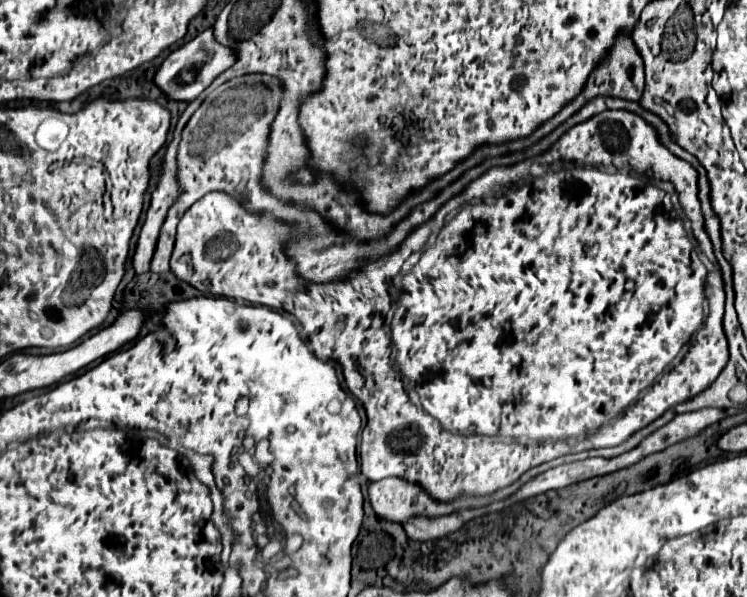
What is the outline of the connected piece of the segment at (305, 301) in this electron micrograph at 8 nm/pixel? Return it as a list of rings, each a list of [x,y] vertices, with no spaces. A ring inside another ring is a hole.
[[[605,110],[605,112],[601,112],[601,114],[597,114],[597,116],[593,116],[593,118],[589,118],[589,120],[585,120],[585,122],[581,122],[581,124],[577,124],[577,126],[573,126],[573,128],[569,128],[569,130],[567,130],[567,132],[565,132],[565,134],[563,134],[563,136],[561,136],[561,138],[559,138],[559,140],[557,140],[557,142],[555,142],[555,144],[553,144],[553,146],[551,146],[551,148],[550,148],[550,149],[549,149],[549,150],[548,150],[548,151],[547,151],[547,152],[545,152],[545,153],[544,153],[544,154],[543,154],[543,155],[541,155],[541,156],[539,156],[539,162],[540,162],[540,163],[541,163],[541,164],[542,164],[542,165],[547,165],[547,166],[552,166],[552,165],[554,165],[554,164],[555,164],[555,166],[553,166],[553,168],[549,168],[549,172],[547,172],[547,174],[545,174],[545,176],[537,176],[537,178],[533,178],[533,180],[531,180],[531,182],[525,182],[525,180],[527,180],[527,178],[528,178],[528,181],[530,181],[530,178],[531,178],[531,172],[530,172],[530,167],[531,167],[531,165],[532,165],[532,163],[533,163],[533,162],[534,162],[534,159],[528,159],[528,160],[525,160],[525,161],[523,161],[523,162],[520,162],[520,163],[517,163],[517,164],[514,164],[514,165],[511,165],[511,166],[495,166],[495,168],[491,168],[491,170],[487,170],[487,172],[485,172],[485,174],[481,174],[481,176],[479,176],[479,178],[477,178],[477,180],[473,180],[473,182],[471,182],[471,184],[473,184],[473,186],[471,186],[471,184],[469,184],[469,186],[467,186],[467,188],[465,188],[465,190],[463,190],[463,192],[461,192],[461,194],[457,194],[457,196],[453,196],[453,198],[451,198],[451,200],[447,200],[447,202],[445,202],[445,204],[443,204],[443,206],[441,206],[441,208],[439,208],[439,210],[437,210],[437,214],[435,214],[435,216],[433,216],[433,218],[429,218],[429,220],[427,220],[427,222],[423,222],[423,224],[419,224],[419,226],[417,226],[417,228],[415,228],[415,230],[413,230],[413,232],[411,232],[411,234],[409,234],[409,236],[407,236],[407,238],[405,238],[405,240],[403,240],[403,242],[401,242],[401,246],[399,246],[399,248],[395,248],[395,250],[393,250],[393,252],[391,252],[391,254],[389,254],[389,255],[388,255],[388,256],[385,256],[385,257],[382,257],[382,258],[381,258],[381,259],[379,259],[379,260],[377,260],[377,261],[375,261],[375,262],[367,262],[367,264],[363,264],[363,266],[359,266],[359,268],[353,268],[353,270],[351,270],[351,272],[349,272],[349,274],[345,274],[345,278],[343,278],[343,280],[341,280],[341,282],[325,282],[325,286],[317,286],[317,282],[301,282],[301,274],[297,274],[297,270],[295,270],[295,272],[293,272],[293,262],[289,262],[289,256],[287,256],[287,252],[285,252],[285,244],[287,244],[287,242],[289,242],[289,240],[291,240],[291,238],[293,238],[293,236],[295,236],[295,232],[299,232],[299,224],[295,224],[295,222],[285,222],[285,220],[281,220],[281,218],[277,218],[277,216],[273,216],[273,214],[261,214],[261,212],[249,212],[249,210],[247,210],[247,208],[245,208],[245,206],[243,206],[243,204],[241,204],[241,202],[239,202],[239,200],[237,200],[237,198],[229,198],[229,194],[221,194],[221,190],[219,190],[219,192],[213,192],[213,194],[207,194],[207,196],[203,196],[203,198],[201,198],[201,200],[197,200],[197,202],[195,202],[195,204],[193,204],[193,206],[191,206],[191,208],[189,208],[189,210],[187,210],[187,212],[185,212],[185,216],[183,216],[183,218],[181,218],[181,222],[179,222],[179,226],[177,226],[177,240],[175,240],[175,250],[173,250],[173,256],[171,256],[171,270],[173,270],[173,274],[175,274],[175,276],[177,276],[177,278],[179,278],[179,280],[183,280],[183,282],[187,282],[187,284],[191,284],[191,286],[195,286],[195,288],[197,288],[197,290],[199,290],[199,292],[203,292],[203,294],[211,294],[211,296],[223,296],[223,298],[233,298],[233,300],[243,300],[243,302],[251,302],[251,304],[263,304],[263,306],[269,306],[269,308],[277,308],[277,310],[285,310],[285,312],[289,312],[289,314],[293,314],[293,316],[295,316],[295,318],[297,318],[297,320],[299,320],[299,322],[301,322],[301,326],[303,326],[303,328],[305,328],[305,332],[307,332],[307,338],[309,338],[309,346],[311,346],[311,350],[313,350],[313,352],[315,352],[315,356],[317,356],[317,358],[323,358],[323,360],[337,360],[337,362],[339,362],[339,364],[341,364],[341,368],[343,368],[343,378],[345,378],[345,384],[347,384],[347,388],[349,388],[349,390],[351,390],[351,394],[353,394],[353,396],[357,396],[357,398],[359,398],[359,400],[361,400],[361,402],[363,402],[363,408],[365,408],[365,414],[367,414],[367,426],[365,426],[365,428],[363,428],[363,440],[361,440],[361,452],[359,452],[359,456],[361,456],[361,474],[363,474],[363,476],[365,476],[365,478],[367,478],[367,480],[369,480],[369,482],[373,482],[373,480],[381,480],[381,478],[389,478],[389,476],[397,476],[397,478],[405,478],[405,480],[407,480],[407,482],[413,482],[413,484],[419,484],[419,486],[421,486],[421,488],[423,488],[423,490],[425,490],[425,492],[427,492],[427,494],[429,494],[429,496],[431,496],[431,498],[433,498],[433,500],[437,500],[437,502],[453,502],[453,500],[457,500],[457,498],[463,498],[463,496],[487,496],[487,494],[493,494],[493,492],[497,492],[497,490],[501,490],[501,488],[507,488],[507,486],[511,486],[511,484],[513,484],[513,482],[517,482],[517,480],[519,480],[519,478],[521,478],[521,474],[525,474],[525,472],[527,472],[527,470],[529,470],[529,468],[533,468],[533,466],[539,466],[539,464],[543,464],[543,462],[547,462],[547,460],[551,460],[551,458],[555,458],[555,456],[563,456],[563,454],[569,454],[569,452],[581,452],[581,450],[591,450],[591,448],[607,448],[607,446],[617,446],[617,444],[621,444],[621,442],[625,442],[625,440],[627,440],[627,438],[629,438],[629,436],[631,436],[631,434],[635,434],[635,432],[637,432],[637,430],[641,430],[641,428],[645,428],[645,426],[649,426],[649,424],[651,424],[651,422],[653,422],[653,420],[657,420],[657,418],[659,418],[659,416],[663,416],[663,414],[665,414],[665,412],[667,412],[667,410],[669,410],[669,408],[673,408],[673,406],[677,406],[677,404],[681,404],[681,402],[687,402],[687,400],[689,400],[689,398],[693,398],[693,396],[697,396],[697,394],[699,394],[699,392],[701,392],[701,390],[705,390],[705,388],[709,388],[709,386],[711,386],[711,382],[715,382],[715,380],[717,380],[717,376],[719,376],[719,374],[721,374],[721,370],[723,370],[723,368],[725,368],[725,366],[727,366],[727,362],[729,362],[729,346],[727,346],[727,338],[725,338],[725,332],[723,332],[723,326],[721,326],[721,322],[723,322],[723,312],[725,312],[725,296],[707,296],[707,302],[709,302],[709,316],[707,316],[707,318],[705,318],[705,314],[703,314],[703,302],[705,302],[705,280],[707,280],[707,268],[705,268],[705,264],[703,264],[703,260],[701,260],[701,254],[699,254],[699,250],[697,250],[697,248],[695,248],[695,244],[693,244],[693,240],[691,240],[691,238],[689,238],[689,234],[687,234],[687,230],[685,230],[685,226],[683,226],[683,220],[681,220],[681,218],[679,218],[679,216],[677,216],[677,212],[675,212],[675,206],[673,206],[673,202],[671,202],[671,196],[669,196],[669,194],[667,194],[667,192],[665,192],[665,190],[661,190],[661,188],[659,188],[659,186],[657,186],[657,184],[655,184],[655,182],[651,182],[651,180],[649,180],[649,178],[645,178],[645,176],[641,176],[641,174],[643,174],[643,172],[647,172],[647,174],[649,174],[649,176],[651,176],[651,178],[653,178],[653,180],[671,180],[671,182],[673,182],[673,184],[675,184],[675,188],[677,188],[677,194],[679,194],[679,202],[681,202],[681,204],[683,204],[683,208],[685,208],[685,212],[687,212],[687,218],[689,218],[689,220],[691,220],[691,224],[693,224],[693,232],[695,232],[695,236],[697,236],[697,234],[701,234],[701,238],[703,238],[703,236],[705,236],[705,218],[703,218],[703,214],[701,214],[701,200],[699,200],[699,196],[697,196],[697,194],[699,194],[699,186],[697,186],[697,180],[699,180],[699,174],[697,174],[697,170],[695,170],[695,168],[693,168],[693,166],[691,166],[691,164],[689,164],[689,162],[685,162],[685,160],[681,160],[681,158],[679,158],[679,156],[675,156],[675,154],[673,154],[673,152],[671,152],[671,150],[667,150],[667,148],[665,148],[665,146],[663,146],[663,144],[661,144],[661,140],[659,140],[659,134],[657,134],[657,130],[655,130],[655,128],[653,128],[653,126],[651,126],[651,124],[647,124],[647,122],[645,122],[645,120],[643,120],[643,118],[639,118],[639,116],[637,116],[637,114],[633,114],[633,112],[627,112],[627,110]],[[625,164],[629,164],[629,166],[631,166],[631,168],[633,168],[633,170],[635,170],[635,172],[629,172],[629,174],[623,174],[623,172],[609,172],[609,170],[605,170],[605,168],[609,168],[609,166],[615,166],[615,168],[621,168],[621,166],[625,166]],[[509,186],[515,186],[515,190],[509,190],[509,192],[505,192],[505,194],[501,194],[501,196],[493,196],[493,194],[495,194],[495,192],[497,192],[497,190],[507,190],[507,188],[509,188]],[[431,236],[437,236],[437,240],[435,240],[435,244],[433,244],[433,246],[429,246],[429,248],[427,248],[427,250],[425,250],[425,252],[421,252],[421,258],[419,258],[419,262],[417,262],[417,264],[415,264],[415,266],[413,266],[413,268],[411,268],[411,270],[409,270],[409,272],[407,272],[407,275],[405,275],[405,274],[403,274],[403,276],[401,276],[401,282],[403,282],[403,284],[404,284],[404,287],[405,287],[405,290],[406,290],[406,291],[407,291],[407,292],[403,292],[403,293],[402,293],[402,294],[401,294],[401,295],[400,295],[400,296],[399,296],[399,297],[398,297],[398,298],[400,298],[400,299],[395,299],[395,300],[394,300],[394,314],[393,314],[393,319],[392,319],[392,320],[391,320],[391,325],[390,325],[390,328],[389,328],[389,332],[387,332],[387,338],[385,338],[385,332],[381,332],[381,328],[379,328],[379,326],[383,326],[383,324],[385,324],[385,320],[383,320],[383,318],[389,318],[389,314],[391,314],[391,298],[389,298],[389,294],[387,294],[387,282],[389,282],[389,280],[391,280],[391,278],[393,278],[393,276],[397,276],[397,275],[399,275],[399,274],[400,274],[400,272],[401,272],[401,266],[403,266],[403,262],[405,262],[405,260],[407,260],[407,258],[409,258],[409,256],[410,256],[410,255],[411,255],[411,254],[412,254],[412,253],[413,253],[413,250],[419,250],[419,248],[421,248],[421,246],[423,246],[423,244],[425,244],[425,242],[427,242],[427,240],[429,240],[429,238],[431,238]],[[693,334],[695,334],[695,340],[693,340],[693,344],[691,344],[691,348],[689,348],[689,352],[687,352],[687,356],[685,356],[685,358],[683,358],[683,362],[681,362],[681,364],[679,364],[679,366],[675,366],[675,368],[673,368],[673,370],[671,370],[671,372],[669,372],[669,374],[665,374],[665,372],[667,372],[667,370],[669,370],[669,366],[671,366],[671,362],[673,362],[673,360],[675,360],[675,356],[677,356],[677,354],[679,354],[679,352],[681,352],[681,348],[685,348],[685,346],[687,346],[687,344],[689,344],[689,342],[691,342],[691,336],[693,336]],[[391,356],[393,356],[393,364],[395,364],[395,370],[391,370],[391,366],[389,366],[389,360],[391,360]],[[409,390],[411,390],[411,392],[415,392],[415,394],[417,394],[417,396],[419,396],[419,406],[415,406],[415,404],[411,404],[411,402],[409,402],[409,394],[407,394],[407,392],[409,392]]]

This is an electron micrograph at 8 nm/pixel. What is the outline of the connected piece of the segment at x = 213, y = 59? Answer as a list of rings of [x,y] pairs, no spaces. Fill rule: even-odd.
[[[205,30],[201,32],[197,38],[189,40],[187,44],[183,44],[181,48],[177,48],[175,52],[171,52],[165,62],[161,64],[161,68],[155,74],[155,84],[173,100],[179,102],[191,102],[195,100],[221,72],[225,72],[227,68],[233,66],[233,62],[237,62],[237,52],[225,44],[219,44],[213,30]]]

